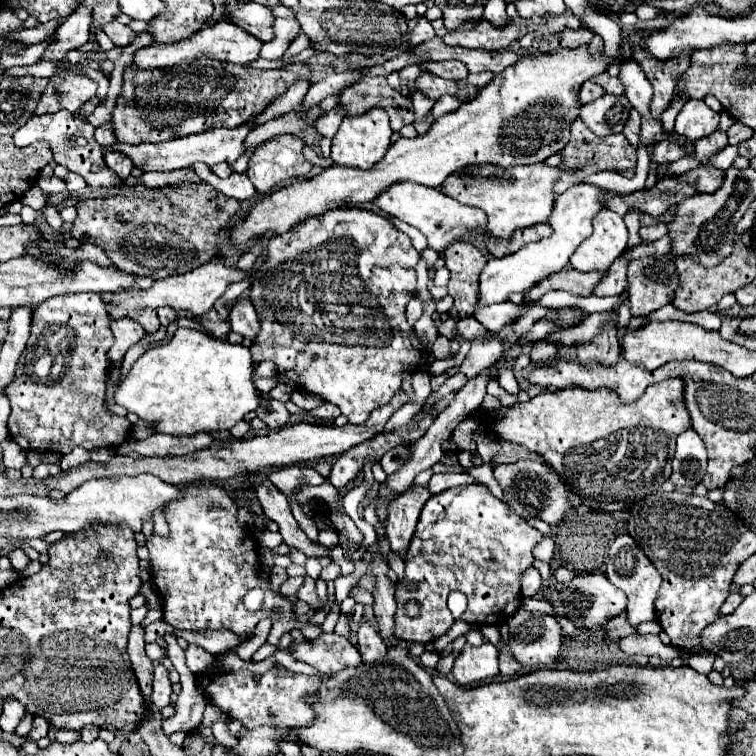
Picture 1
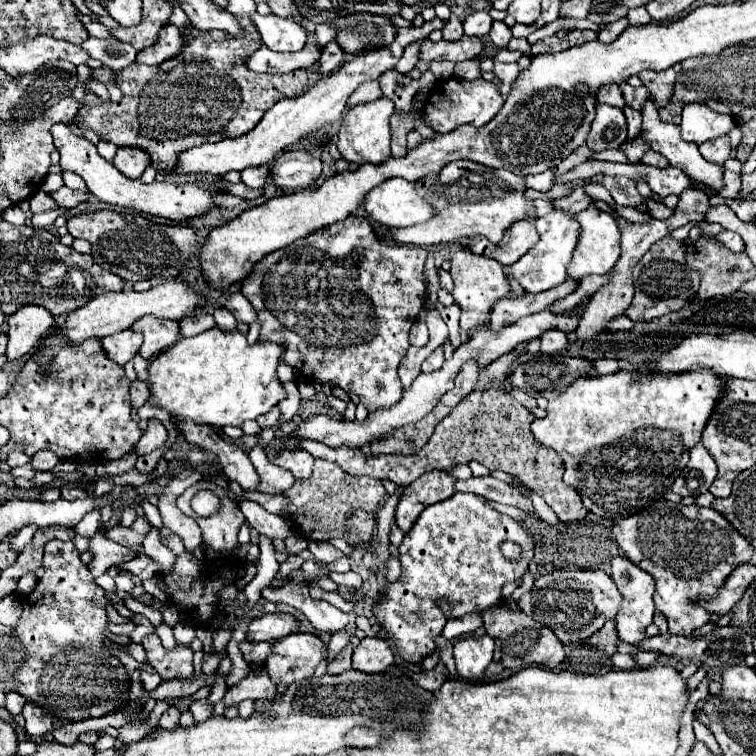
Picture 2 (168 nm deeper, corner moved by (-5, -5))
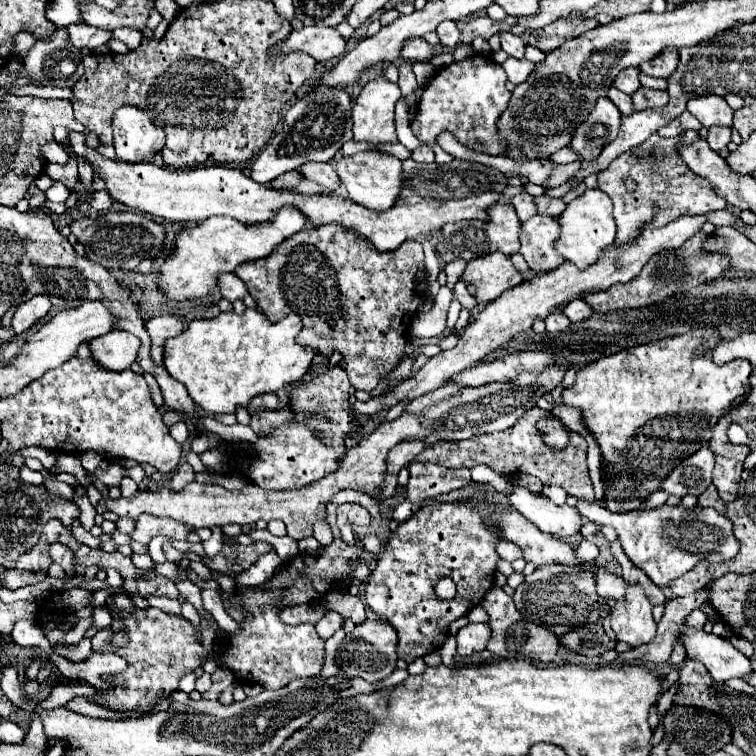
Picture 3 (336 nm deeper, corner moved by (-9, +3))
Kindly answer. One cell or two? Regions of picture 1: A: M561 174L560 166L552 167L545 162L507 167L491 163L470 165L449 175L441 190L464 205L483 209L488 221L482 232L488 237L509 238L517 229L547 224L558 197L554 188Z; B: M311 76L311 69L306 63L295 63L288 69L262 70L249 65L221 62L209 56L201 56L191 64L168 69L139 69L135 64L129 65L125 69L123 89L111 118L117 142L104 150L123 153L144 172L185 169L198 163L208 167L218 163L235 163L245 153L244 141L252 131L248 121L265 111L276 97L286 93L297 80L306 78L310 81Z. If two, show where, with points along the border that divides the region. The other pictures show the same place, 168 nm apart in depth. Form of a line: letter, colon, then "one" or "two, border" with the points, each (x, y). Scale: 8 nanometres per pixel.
A: one
B: two, border (247, 124), (208, 128), (161, 142), (117, 142)

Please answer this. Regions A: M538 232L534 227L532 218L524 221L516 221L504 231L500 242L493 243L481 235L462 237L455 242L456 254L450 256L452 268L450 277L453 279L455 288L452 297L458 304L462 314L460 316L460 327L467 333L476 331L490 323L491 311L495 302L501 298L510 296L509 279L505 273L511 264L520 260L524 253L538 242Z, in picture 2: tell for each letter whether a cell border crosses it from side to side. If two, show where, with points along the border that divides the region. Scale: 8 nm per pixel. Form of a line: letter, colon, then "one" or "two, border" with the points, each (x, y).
A: two, border (458, 248), (468, 249), (474, 253), (496, 259), (506, 268)

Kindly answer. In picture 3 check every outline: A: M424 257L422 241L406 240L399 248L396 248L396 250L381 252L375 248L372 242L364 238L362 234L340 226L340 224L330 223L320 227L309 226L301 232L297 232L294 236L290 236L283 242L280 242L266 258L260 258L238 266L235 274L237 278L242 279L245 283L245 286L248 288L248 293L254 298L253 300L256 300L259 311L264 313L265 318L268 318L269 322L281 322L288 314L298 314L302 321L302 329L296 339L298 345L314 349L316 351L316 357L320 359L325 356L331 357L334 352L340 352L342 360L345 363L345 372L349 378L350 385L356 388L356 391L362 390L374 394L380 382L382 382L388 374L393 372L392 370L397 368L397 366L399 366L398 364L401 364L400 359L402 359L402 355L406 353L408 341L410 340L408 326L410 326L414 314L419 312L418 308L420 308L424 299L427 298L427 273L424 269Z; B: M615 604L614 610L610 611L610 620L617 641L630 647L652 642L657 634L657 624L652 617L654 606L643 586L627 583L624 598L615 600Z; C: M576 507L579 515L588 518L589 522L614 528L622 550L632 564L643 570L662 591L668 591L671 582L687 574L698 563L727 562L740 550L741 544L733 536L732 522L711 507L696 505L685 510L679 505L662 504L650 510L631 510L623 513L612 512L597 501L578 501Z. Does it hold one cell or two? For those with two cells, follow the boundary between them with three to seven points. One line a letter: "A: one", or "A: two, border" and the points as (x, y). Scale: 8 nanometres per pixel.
A: one
B: one
C: one

